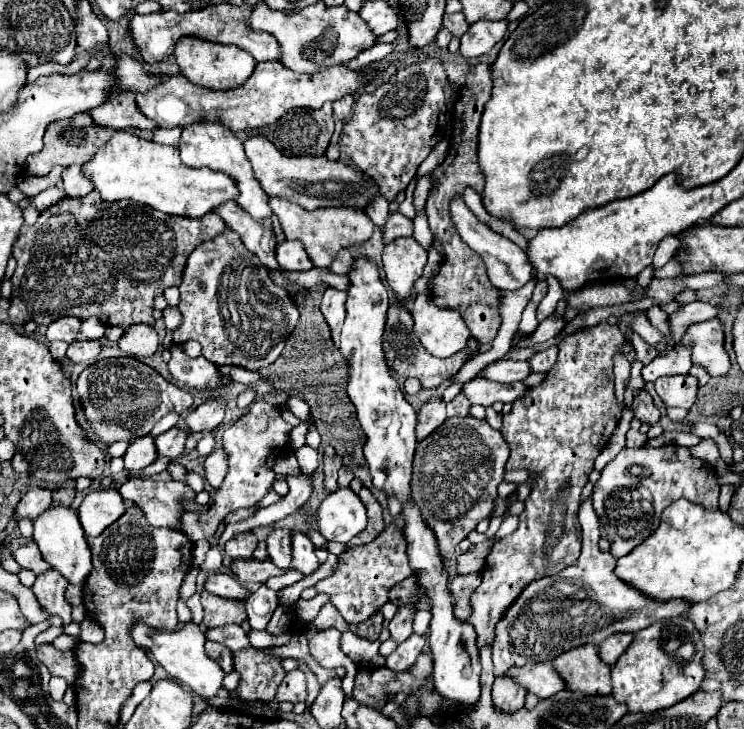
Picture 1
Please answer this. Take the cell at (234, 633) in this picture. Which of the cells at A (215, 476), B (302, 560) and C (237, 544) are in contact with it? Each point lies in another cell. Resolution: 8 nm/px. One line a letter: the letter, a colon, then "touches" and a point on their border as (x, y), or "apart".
A: apart
B: apart
C: apart

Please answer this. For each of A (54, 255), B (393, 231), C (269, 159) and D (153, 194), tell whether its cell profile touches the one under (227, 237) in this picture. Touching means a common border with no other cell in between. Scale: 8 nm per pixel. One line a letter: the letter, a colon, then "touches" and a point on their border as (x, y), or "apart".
A: touches (192, 252)
B: apart
C: apart
D: apart

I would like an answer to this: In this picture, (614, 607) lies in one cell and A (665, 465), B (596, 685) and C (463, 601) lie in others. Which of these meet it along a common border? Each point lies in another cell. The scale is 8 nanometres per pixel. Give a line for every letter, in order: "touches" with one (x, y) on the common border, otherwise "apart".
A: touches (596, 517)
B: touches (574, 647)
C: apart

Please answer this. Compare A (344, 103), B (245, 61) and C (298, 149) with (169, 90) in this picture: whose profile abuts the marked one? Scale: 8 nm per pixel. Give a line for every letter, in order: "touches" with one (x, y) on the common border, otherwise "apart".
A: touches (341, 97)
B: touches (218, 89)
C: touches (302, 108)

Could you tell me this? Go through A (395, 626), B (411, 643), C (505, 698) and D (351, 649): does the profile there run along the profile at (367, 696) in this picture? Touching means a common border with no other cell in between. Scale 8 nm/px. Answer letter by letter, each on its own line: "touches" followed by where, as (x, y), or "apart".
A: apart
B: touches (408, 668)
C: apart
D: touches (371, 667)

